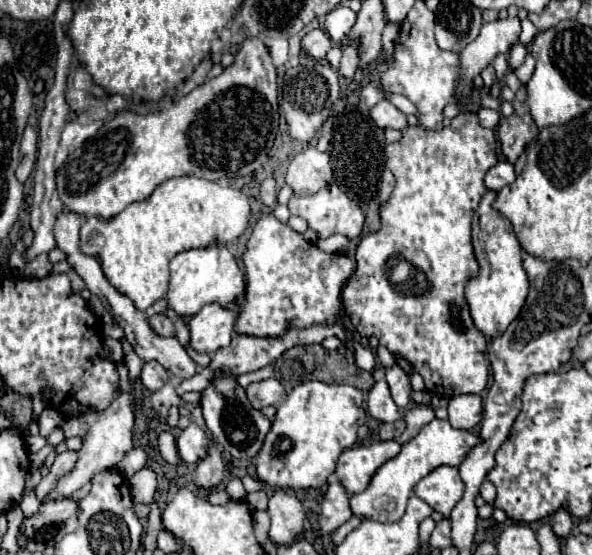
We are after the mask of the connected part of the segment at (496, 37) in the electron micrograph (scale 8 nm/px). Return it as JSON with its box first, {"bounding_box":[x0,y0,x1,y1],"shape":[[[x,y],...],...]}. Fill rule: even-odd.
{"bounding_box":[458,18,518,100],"shape":[[[518,18],[496,20],[482,26],[478,38],[462,50],[462,80],[458,86],[458,100],[468,98],[468,94],[472,92],[472,78],[480,74],[480,70],[486,68],[498,54],[506,54],[512,48],[512,44],[518,42],[518,36]]]}

